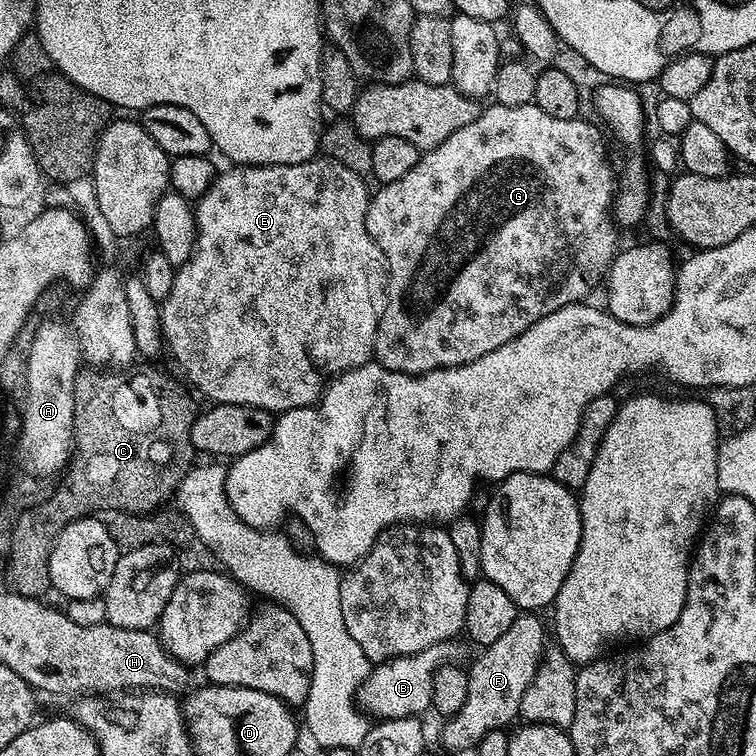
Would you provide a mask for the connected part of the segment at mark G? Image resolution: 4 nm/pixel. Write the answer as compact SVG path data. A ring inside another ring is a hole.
M492 102L489 105L474 118L474 122L470 122L470 126L454 130L446 142L423 153L418 166L414 166L410 174L398 178L398 182L379 185L371 193L366 210L366 230L388 263L388 290L384 294L384 309L378 322L374 353L375 363L384 368L407 376L422 376L436 368L456 368L459 364L474 362L482 358L482 354L498 350L498 346L510 342L510 338L518 338L518 334L534 326L538 318L554 314L554 310L562 306L587 301L596 279L599 276L601 279L607 273L616 258L618 228L614 223L614 197L618 176L612 173L612 164L608 161L608 152L604 149L604 140L599 130L585 118L553 118L551 114L538 110L538 106L533 103L526 106L502 106Z

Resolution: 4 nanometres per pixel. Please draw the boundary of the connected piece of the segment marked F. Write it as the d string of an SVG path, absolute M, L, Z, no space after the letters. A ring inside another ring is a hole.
M536 614L517 615L516 621L498 638L498 642L487 645L484 652L472 668L467 669L468 689L466 702L462 710L447 717L444 728L444 744L448 748L475 749L490 730L504 730L508 723L520 715L522 694L526 694L526 686L534 678L540 661L544 658L546 643L544 644L544 624Z

